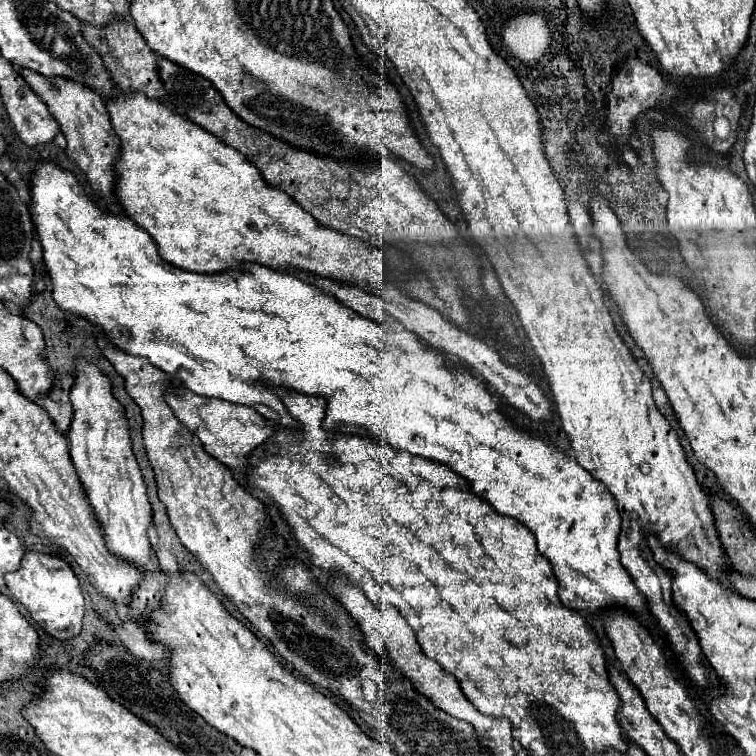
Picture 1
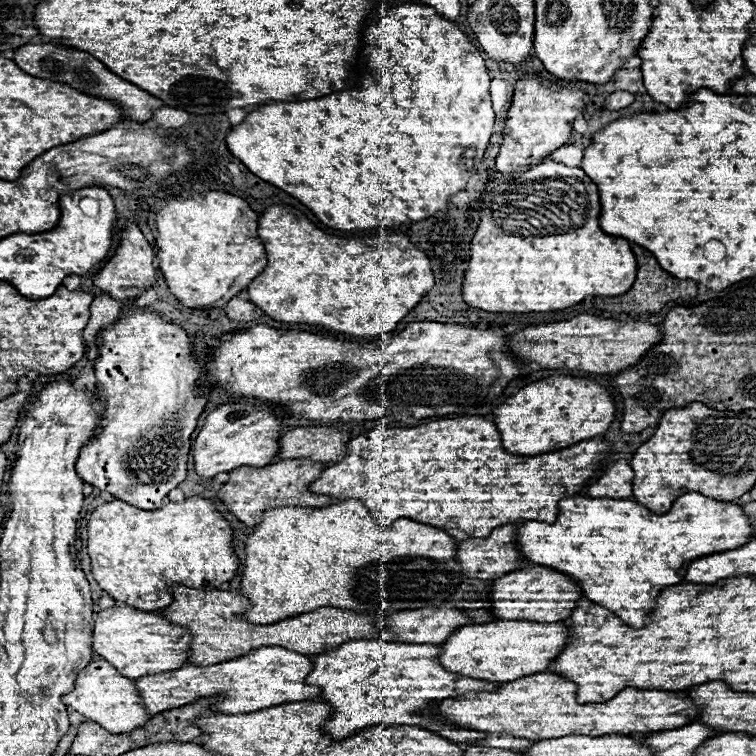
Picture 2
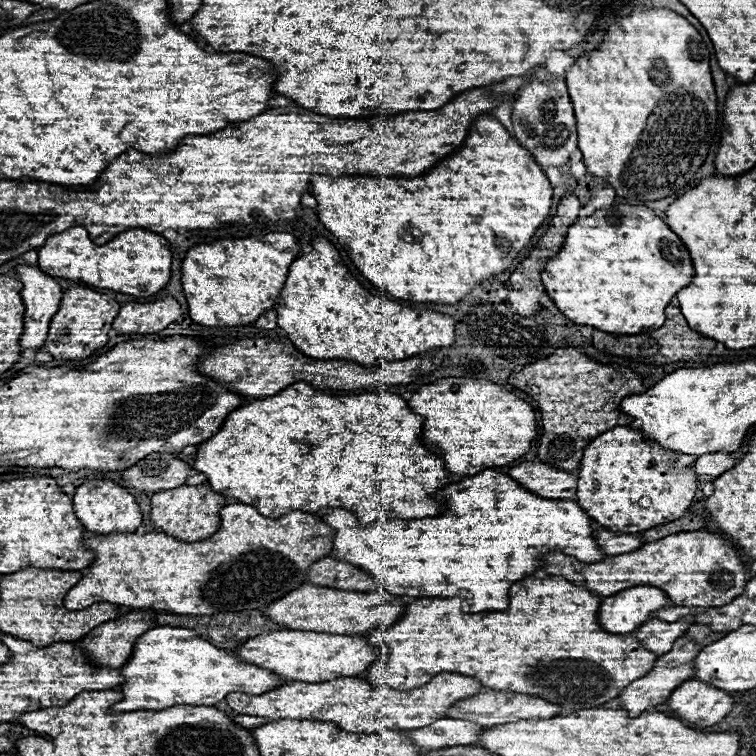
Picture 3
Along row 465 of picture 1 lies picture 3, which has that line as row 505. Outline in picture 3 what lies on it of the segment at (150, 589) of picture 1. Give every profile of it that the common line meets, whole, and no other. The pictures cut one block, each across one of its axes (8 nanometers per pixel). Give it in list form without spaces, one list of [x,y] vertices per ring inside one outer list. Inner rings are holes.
[[[90,480],[80,484],[72,500],[74,500],[74,512],[88,532],[96,532],[96,534],[136,532],[136,528],[142,524],[142,514],[134,496],[128,494],[126,488],[110,480]]]

